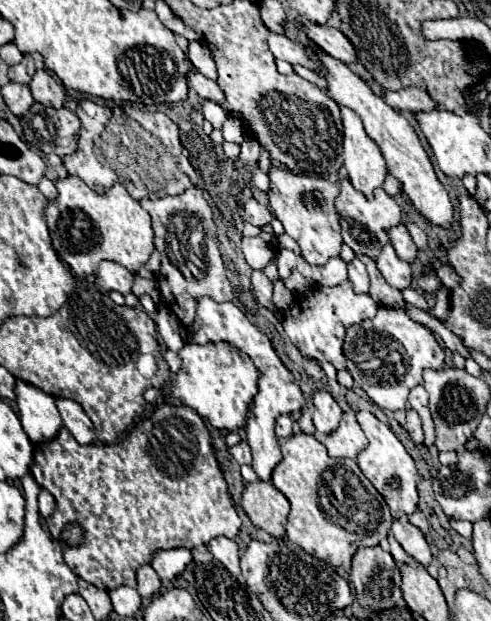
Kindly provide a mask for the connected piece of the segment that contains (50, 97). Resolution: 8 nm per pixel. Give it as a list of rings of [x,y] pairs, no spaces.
[[[36,70],[32,82],[28,84],[32,90],[32,96],[36,102],[52,108],[62,108],[64,104],[64,88],[58,84],[58,80],[46,72],[46,70]]]

